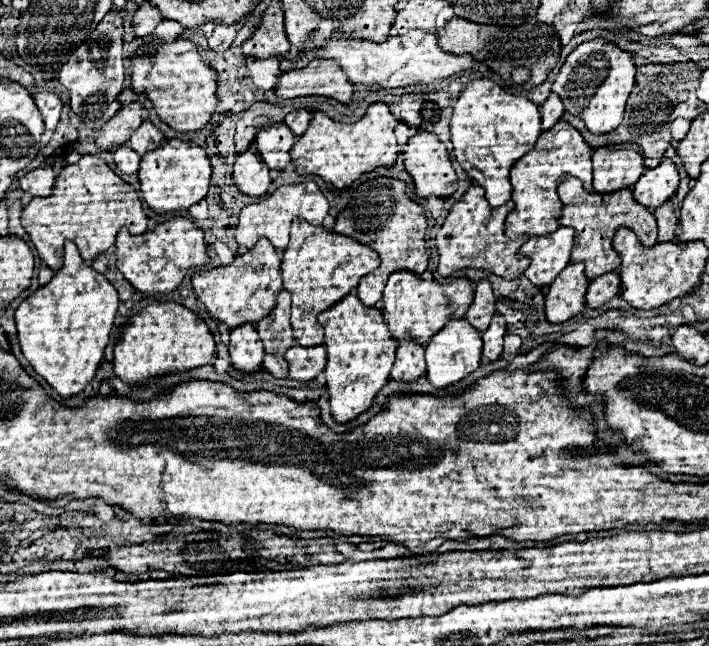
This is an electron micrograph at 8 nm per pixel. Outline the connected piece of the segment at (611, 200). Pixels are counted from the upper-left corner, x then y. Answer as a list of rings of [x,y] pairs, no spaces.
[[[568,178],[558,186],[558,196],[562,200],[562,212],[558,216],[560,226],[574,228],[574,248],[572,248],[572,262],[586,264],[586,278],[594,280],[606,272],[618,270],[618,254],[612,250],[614,232],[624,226],[638,234],[640,244],[654,246],[656,244],[656,220],[654,214],[640,206],[630,190],[618,190],[614,194],[596,194],[586,192],[578,178]]]

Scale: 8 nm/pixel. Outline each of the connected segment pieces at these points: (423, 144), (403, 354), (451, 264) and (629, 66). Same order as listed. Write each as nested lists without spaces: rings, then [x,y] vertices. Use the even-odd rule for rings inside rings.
[[[418,130],[418,134],[408,140],[402,158],[420,198],[450,198],[456,192],[458,184],[452,160],[434,134]]]
[[[400,342],[396,350],[396,362],[392,368],[390,378],[398,382],[414,382],[426,372],[426,362],[424,362],[424,348],[416,342]]]
[[[470,186],[470,190],[462,196],[460,202],[454,204],[450,210],[446,222],[438,230],[436,236],[436,248],[440,256],[438,272],[448,278],[458,270],[474,268],[474,270],[486,270],[490,274],[496,274],[506,280],[516,280],[524,274],[530,260],[518,258],[520,246],[528,240],[526,236],[518,236],[516,240],[510,240],[504,234],[504,220],[512,212],[512,202],[506,202],[504,206],[492,208],[488,200],[484,198],[484,190],[480,186]]]
[[[604,38],[580,44],[566,58],[562,70],[556,76],[556,82],[552,84],[554,94],[550,94],[540,108],[542,130],[550,130],[562,118],[564,110],[580,116],[592,134],[606,134],[616,130],[616,126],[622,122],[624,106],[634,86],[634,74],[636,66],[632,56],[618,46],[606,42]],[[556,94],[560,98],[556,98]]]

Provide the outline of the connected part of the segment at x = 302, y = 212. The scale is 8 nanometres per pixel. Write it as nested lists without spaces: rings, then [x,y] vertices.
[[[312,180],[304,182],[304,184],[294,184],[294,186],[280,186],[272,196],[262,198],[260,202],[254,202],[240,212],[240,222],[236,226],[236,242],[250,250],[256,246],[256,242],[260,238],[268,238],[274,244],[274,248],[286,250],[288,228],[294,218],[302,218],[310,224],[320,226],[322,220],[326,218],[328,210],[330,210],[328,200],[324,198],[324,194],[318,190],[316,182],[312,182]]]

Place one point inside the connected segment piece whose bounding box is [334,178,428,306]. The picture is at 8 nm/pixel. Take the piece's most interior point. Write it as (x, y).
(381, 215)

